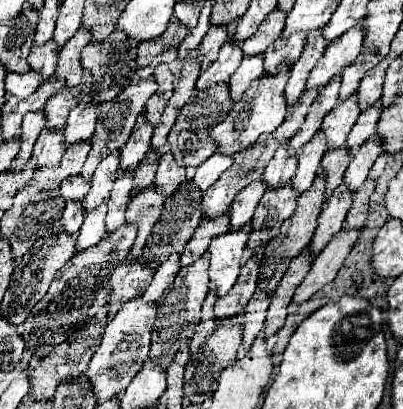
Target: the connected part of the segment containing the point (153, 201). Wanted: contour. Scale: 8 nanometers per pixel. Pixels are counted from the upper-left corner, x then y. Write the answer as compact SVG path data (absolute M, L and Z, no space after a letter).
M154 184L139 192L130 203L128 203L125 218L127 223L136 223L139 226L139 234L137 240L131 248L131 256L139 256L151 228L155 226L155 222L159 220L159 214L163 210L166 197L157 191Z

